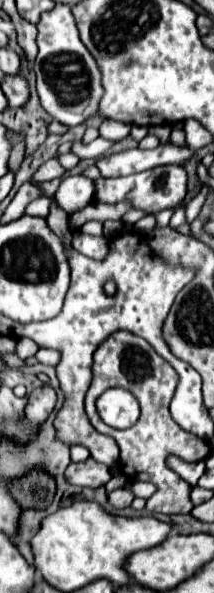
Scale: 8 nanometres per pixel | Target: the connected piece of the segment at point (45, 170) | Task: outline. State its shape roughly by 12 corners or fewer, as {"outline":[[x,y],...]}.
{"outline":[[47,160],[33,174],[31,182],[61,178],[65,170],[59,160]]}

